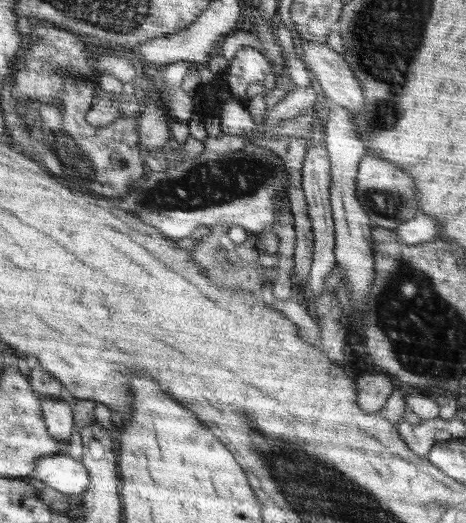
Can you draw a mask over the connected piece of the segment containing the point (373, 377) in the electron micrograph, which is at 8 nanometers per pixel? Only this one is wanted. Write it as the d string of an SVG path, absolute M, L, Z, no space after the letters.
M369 374L359 378L357 402L368 413L383 412L383 406L393 392L391 379L383 374Z

